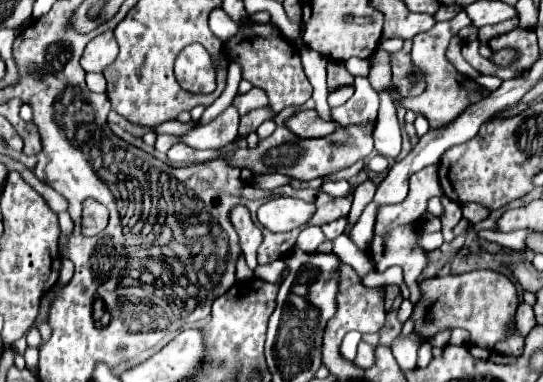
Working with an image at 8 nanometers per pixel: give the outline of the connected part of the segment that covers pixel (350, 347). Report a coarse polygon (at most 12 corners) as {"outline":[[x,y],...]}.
{"outline":[[346,334],[342,346],[342,356],[348,360],[356,358],[362,334]]}

